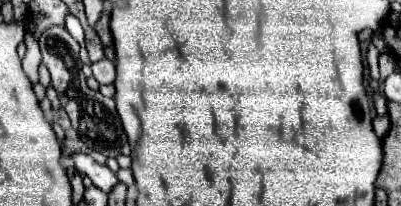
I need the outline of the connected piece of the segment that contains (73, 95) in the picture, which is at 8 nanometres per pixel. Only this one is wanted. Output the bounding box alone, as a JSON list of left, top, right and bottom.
[39,28,127,156]

